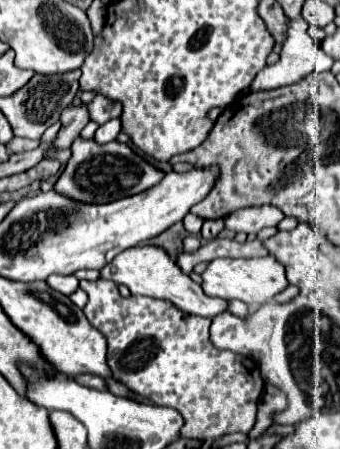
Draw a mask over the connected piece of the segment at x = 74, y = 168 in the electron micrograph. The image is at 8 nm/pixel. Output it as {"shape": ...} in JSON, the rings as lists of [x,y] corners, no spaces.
{"shape":[[[79,135],[71,143],[69,149],[71,149],[71,157],[69,157],[63,173],[59,175],[57,183],[53,185],[53,191],[63,193],[65,197],[71,197],[75,201],[111,203],[111,201],[151,189],[165,175],[165,171],[153,167],[149,161],[145,161],[141,155],[137,155],[127,143],[111,141],[111,143],[99,145],[95,139],[83,139]]]}

